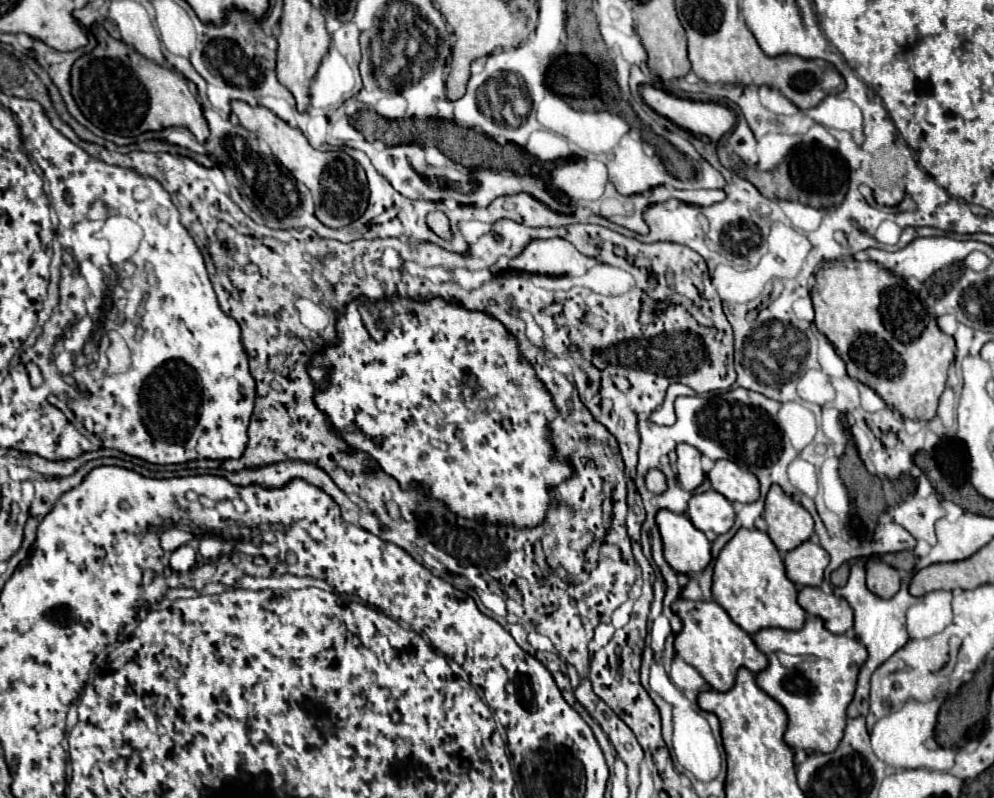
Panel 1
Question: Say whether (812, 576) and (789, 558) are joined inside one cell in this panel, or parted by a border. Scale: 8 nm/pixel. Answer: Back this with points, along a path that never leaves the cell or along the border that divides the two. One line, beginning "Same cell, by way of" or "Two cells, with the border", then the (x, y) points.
Same cell, by way of (797, 572)

